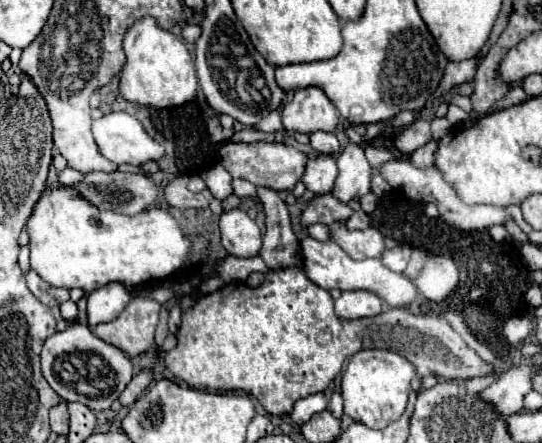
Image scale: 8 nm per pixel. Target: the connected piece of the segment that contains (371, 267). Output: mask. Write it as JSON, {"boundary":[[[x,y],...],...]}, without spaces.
{"boundary":[[[307,235],[307,237],[299,239],[299,257],[301,257],[301,267],[303,267],[305,275],[315,285],[319,285],[319,287],[323,287],[327,291],[331,291],[335,287],[341,289],[341,291],[367,289],[367,291],[379,293],[379,297],[383,301],[387,301],[391,307],[409,305],[417,297],[415,285],[405,275],[387,269],[379,259],[355,261],[347,253],[343,253],[343,249],[339,249],[339,245],[335,245],[333,241],[317,241],[317,239]]]}

